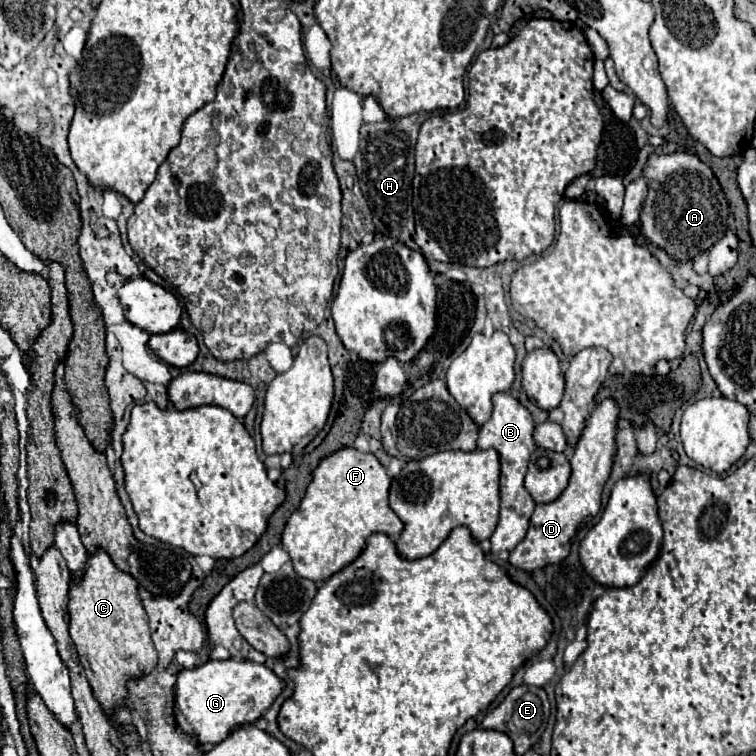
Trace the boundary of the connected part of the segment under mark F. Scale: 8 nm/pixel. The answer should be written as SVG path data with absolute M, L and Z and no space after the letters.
M340 448L332 456L324 458L316 468L312 482L308 484L300 508L290 516L282 534L282 548L290 554L294 562L294 570L302 578L324 582L336 572L344 570L362 554L370 534L384 532L388 536L398 536L404 528L404 522L390 508L390 484L392 484L392 476L388 476L386 468L372 452L360 452L356 448Z

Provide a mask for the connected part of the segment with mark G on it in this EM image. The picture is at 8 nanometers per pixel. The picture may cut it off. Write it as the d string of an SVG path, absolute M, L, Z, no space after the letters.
M208 660L194 670L182 670L176 680L176 704L192 724L200 744L216 746L240 724L256 722L280 696L286 682L270 668L250 660Z

